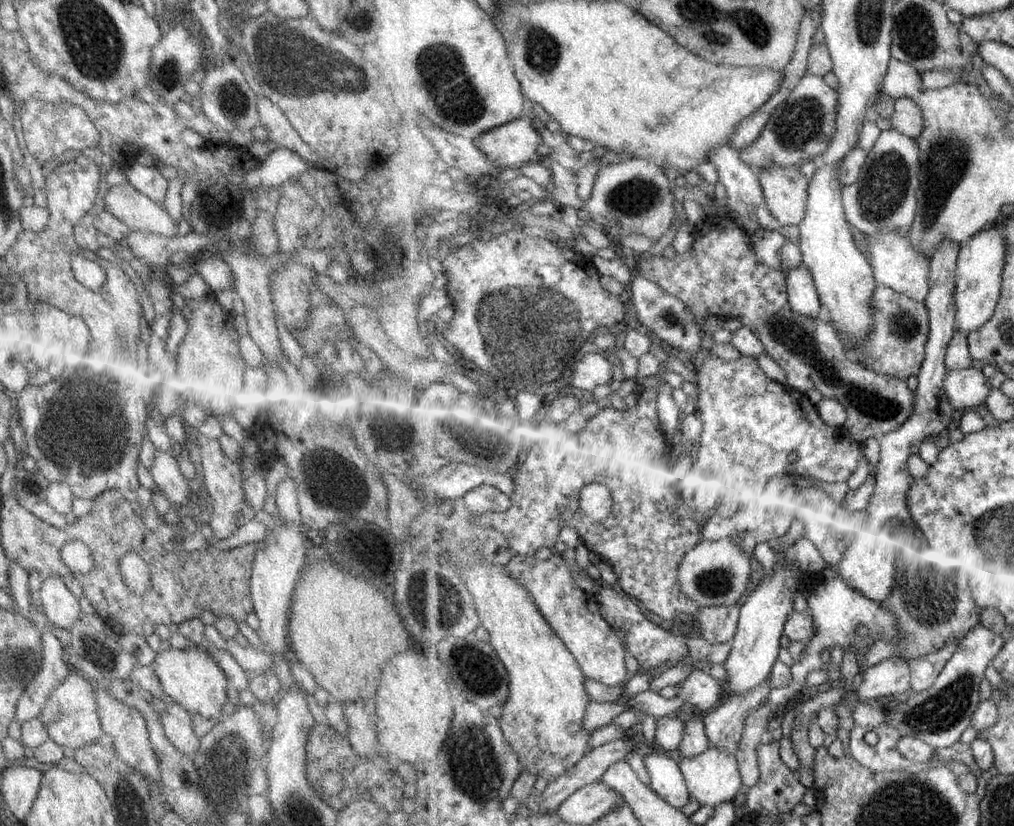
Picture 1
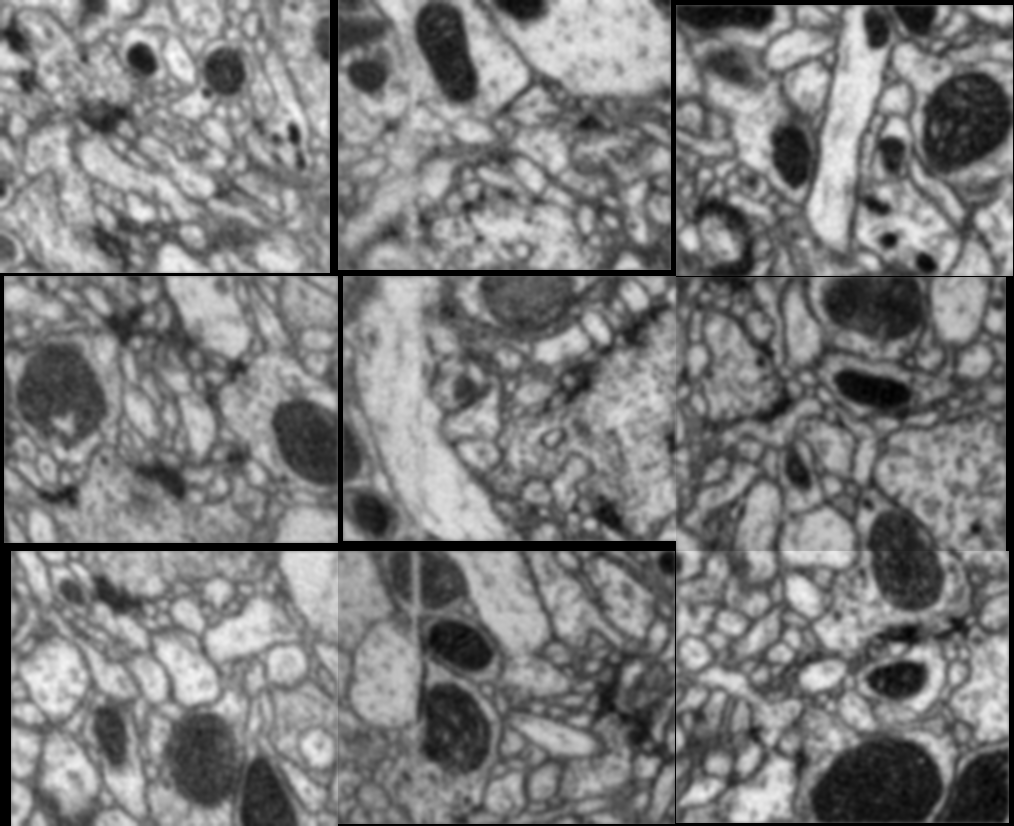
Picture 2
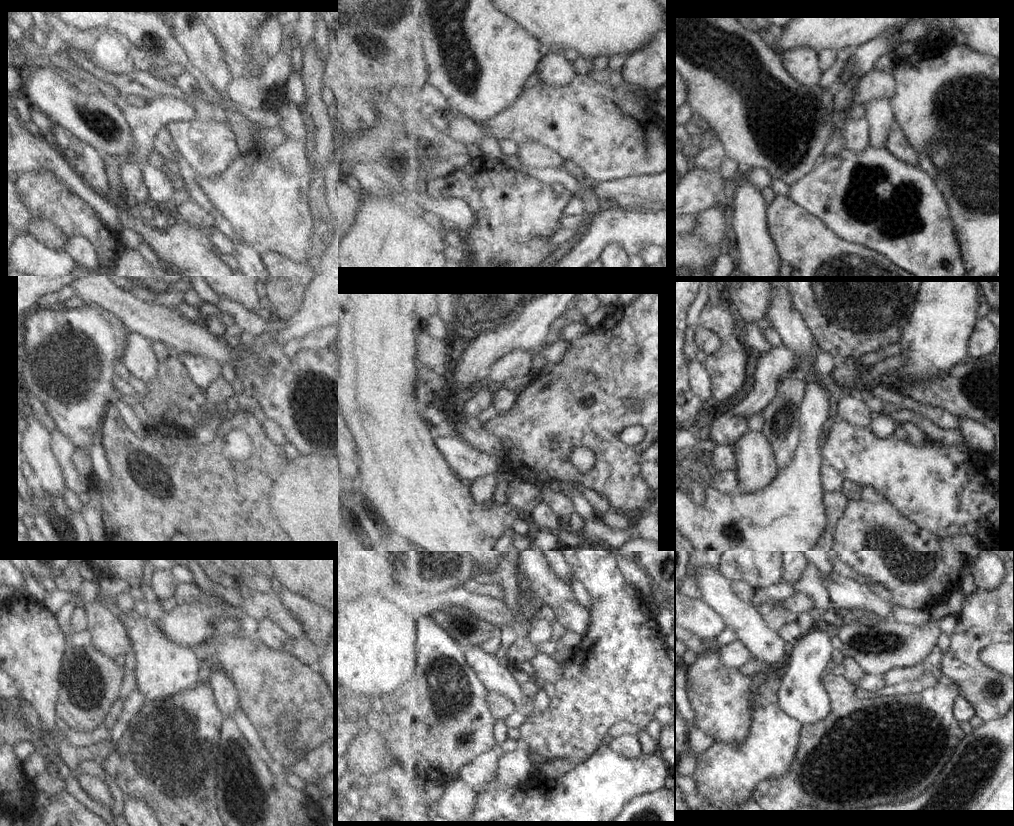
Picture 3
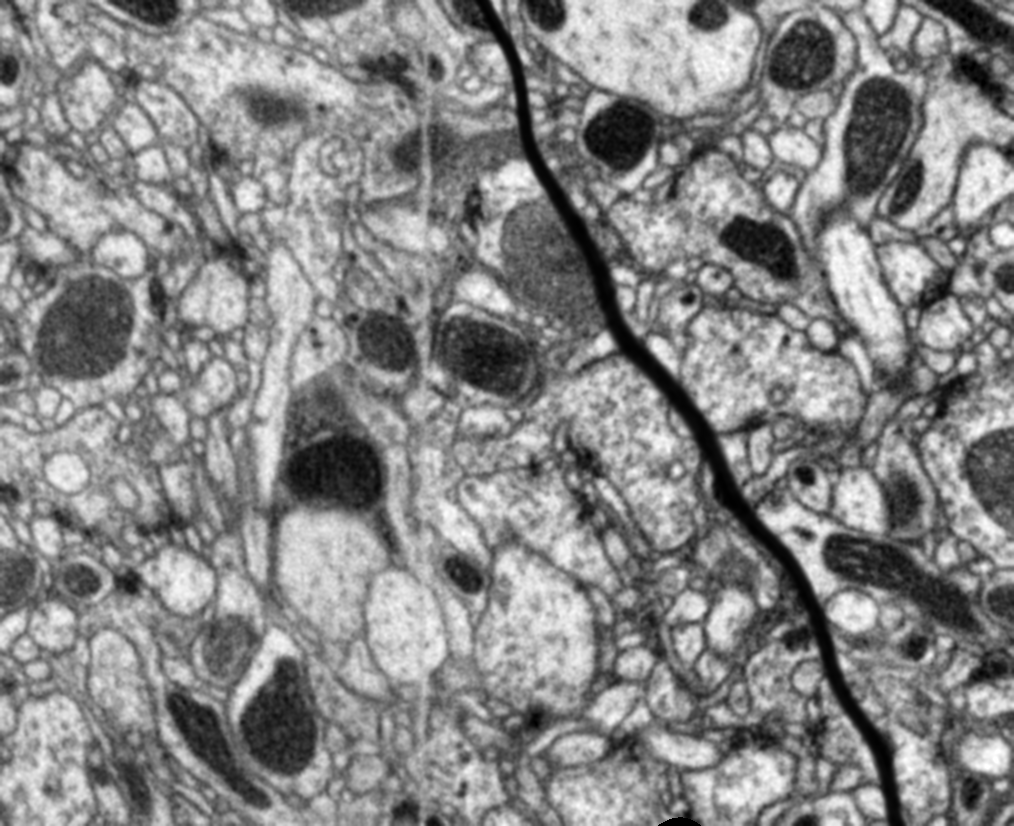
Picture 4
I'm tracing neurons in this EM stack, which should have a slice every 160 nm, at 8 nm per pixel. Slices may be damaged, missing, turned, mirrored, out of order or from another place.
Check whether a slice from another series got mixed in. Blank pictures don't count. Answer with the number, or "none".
none

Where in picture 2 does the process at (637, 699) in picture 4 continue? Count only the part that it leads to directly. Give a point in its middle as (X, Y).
(544, 784)

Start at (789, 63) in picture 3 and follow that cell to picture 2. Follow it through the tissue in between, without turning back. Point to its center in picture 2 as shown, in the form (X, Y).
(808, 87)

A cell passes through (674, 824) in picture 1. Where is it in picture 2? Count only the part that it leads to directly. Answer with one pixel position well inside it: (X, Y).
(560, 741)

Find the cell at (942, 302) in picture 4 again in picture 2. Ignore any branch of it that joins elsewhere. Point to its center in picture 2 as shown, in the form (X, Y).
(975, 363)

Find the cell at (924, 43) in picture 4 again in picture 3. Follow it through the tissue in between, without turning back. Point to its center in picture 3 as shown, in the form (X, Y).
(875, 85)

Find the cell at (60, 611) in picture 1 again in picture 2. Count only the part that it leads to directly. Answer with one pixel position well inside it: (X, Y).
(40, 529)

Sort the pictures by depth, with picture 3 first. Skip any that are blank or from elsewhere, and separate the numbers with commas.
3, 2, 1, 4

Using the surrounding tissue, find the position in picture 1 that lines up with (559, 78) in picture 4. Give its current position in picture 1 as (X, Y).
(570, 146)

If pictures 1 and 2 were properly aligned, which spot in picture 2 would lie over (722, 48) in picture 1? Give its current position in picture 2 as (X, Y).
(728, 30)

